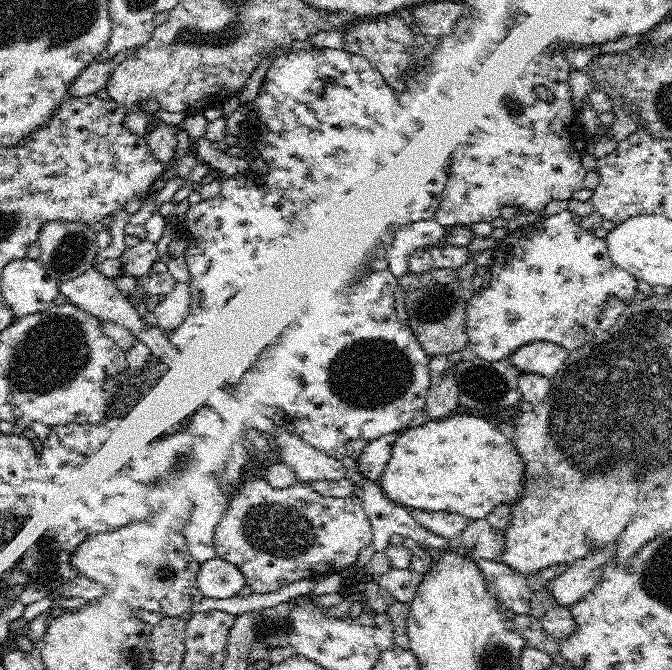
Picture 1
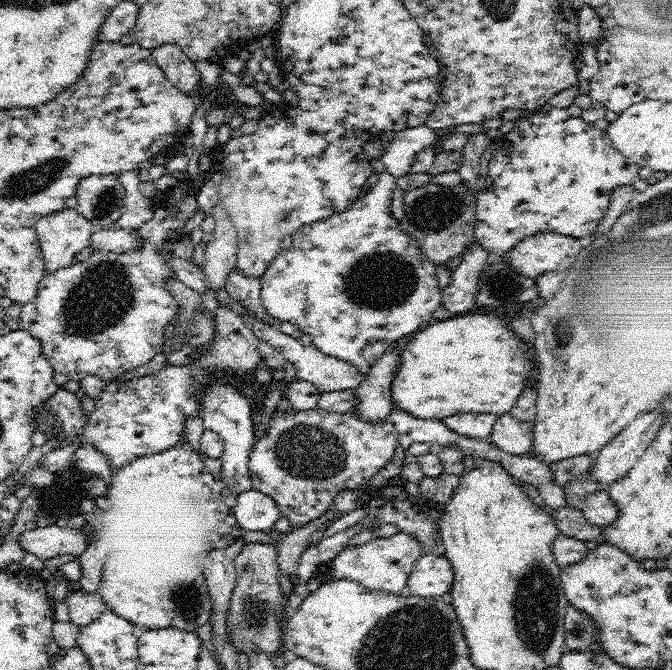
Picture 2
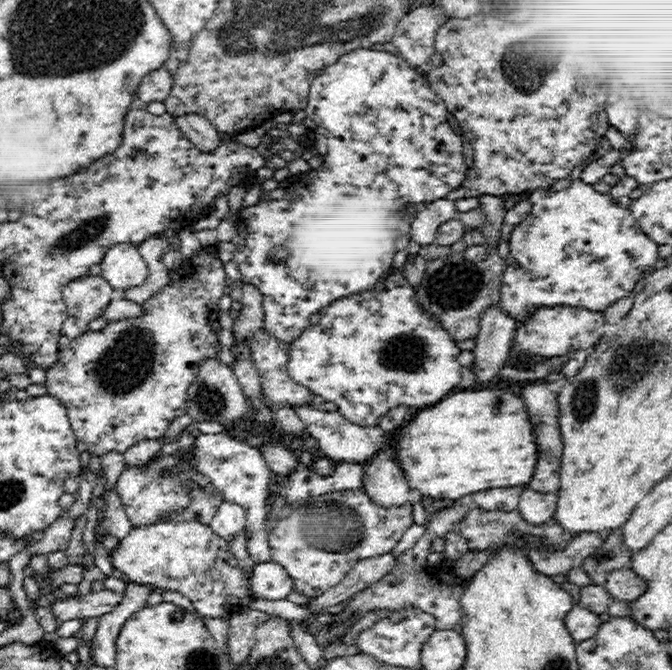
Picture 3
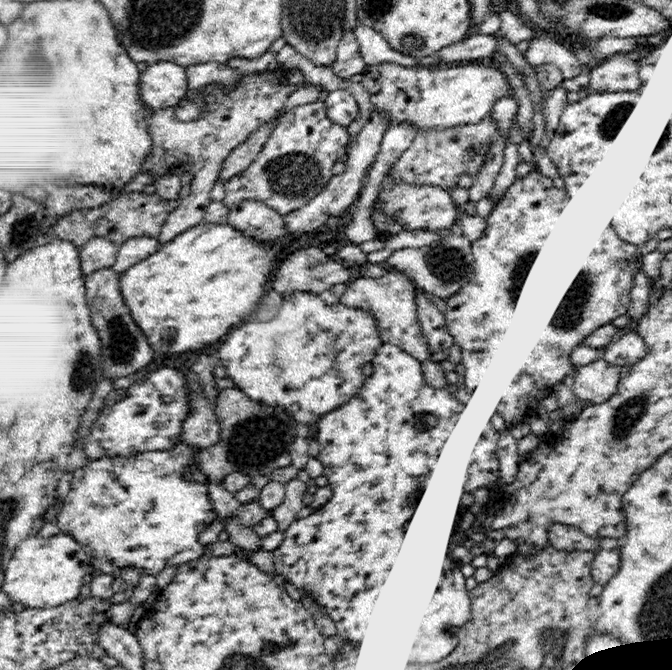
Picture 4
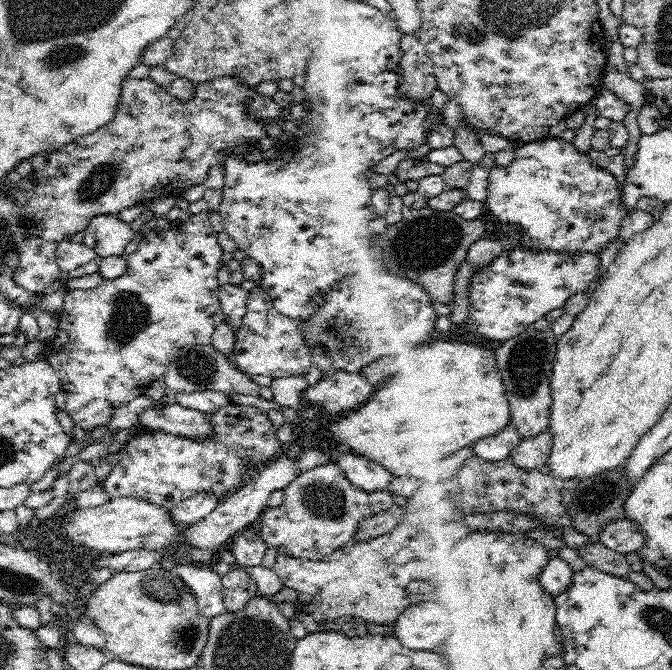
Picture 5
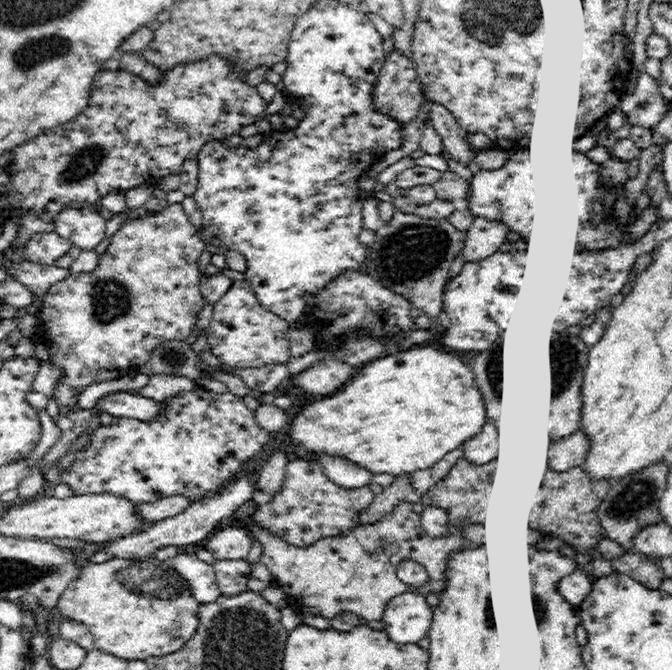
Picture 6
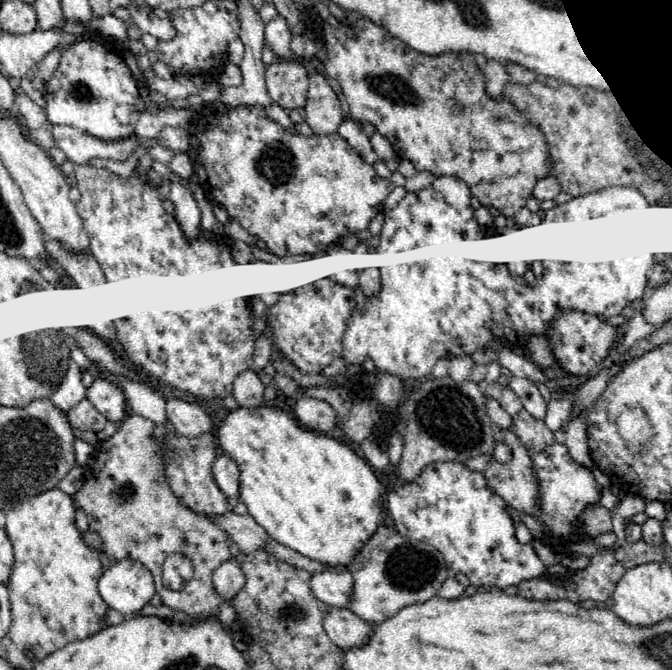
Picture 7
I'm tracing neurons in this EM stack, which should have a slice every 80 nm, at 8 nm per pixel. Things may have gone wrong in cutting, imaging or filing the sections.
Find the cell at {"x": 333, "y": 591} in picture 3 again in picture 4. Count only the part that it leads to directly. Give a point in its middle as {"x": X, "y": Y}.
{"x": 242, "y": 154}

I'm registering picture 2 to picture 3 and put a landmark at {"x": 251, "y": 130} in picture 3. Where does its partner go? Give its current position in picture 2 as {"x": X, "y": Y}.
{"x": 223, "y": 59}

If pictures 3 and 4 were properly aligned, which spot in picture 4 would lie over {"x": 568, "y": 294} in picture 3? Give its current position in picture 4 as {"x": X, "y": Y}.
{"x": 129, "y": 463}

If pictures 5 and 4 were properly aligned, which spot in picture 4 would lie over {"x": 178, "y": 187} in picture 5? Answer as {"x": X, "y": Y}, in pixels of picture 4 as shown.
{"x": 544, "y": 445}

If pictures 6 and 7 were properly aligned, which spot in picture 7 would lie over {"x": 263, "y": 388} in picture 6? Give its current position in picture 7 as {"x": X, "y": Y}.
{"x": 271, "y": 370}

